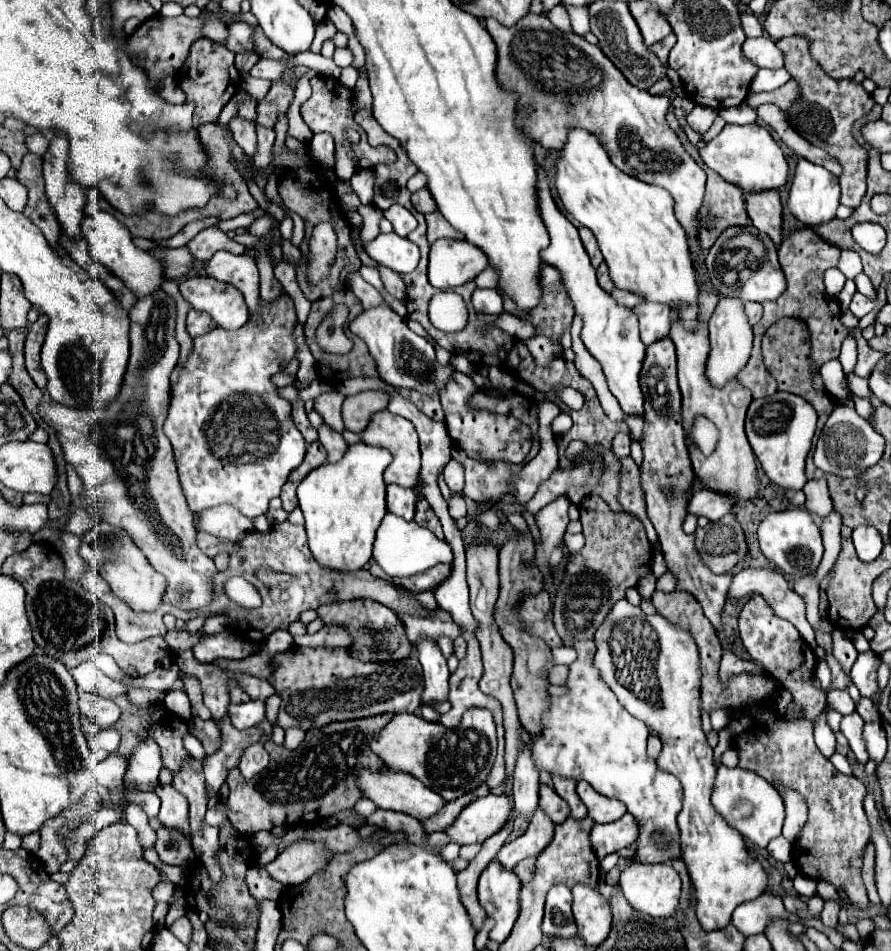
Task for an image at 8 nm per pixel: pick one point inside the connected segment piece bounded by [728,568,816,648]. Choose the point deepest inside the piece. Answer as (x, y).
(772, 585)

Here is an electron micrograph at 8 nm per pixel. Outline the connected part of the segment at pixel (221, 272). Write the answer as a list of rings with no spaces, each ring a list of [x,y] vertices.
[[[220,250],[212,256],[210,262],[206,262],[206,274],[238,288],[246,298],[248,310],[250,312],[258,310],[260,280],[258,280],[258,268],[252,256]]]

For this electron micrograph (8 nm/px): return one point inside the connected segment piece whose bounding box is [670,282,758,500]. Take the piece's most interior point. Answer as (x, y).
(731, 470)

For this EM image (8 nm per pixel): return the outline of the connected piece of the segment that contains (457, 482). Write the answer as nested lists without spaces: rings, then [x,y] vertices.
[[[452,459],[444,468],[443,475],[446,484],[453,493],[461,493],[464,487],[464,469]]]

